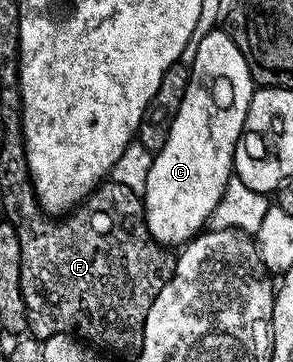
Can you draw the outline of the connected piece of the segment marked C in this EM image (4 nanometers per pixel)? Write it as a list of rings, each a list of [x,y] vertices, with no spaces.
[[[225,29],[211,30],[203,37],[203,41],[199,42],[195,61],[188,69],[187,93],[175,113],[173,124],[169,126],[167,145],[163,145],[163,149],[154,154],[151,173],[147,173],[147,189],[143,196],[145,224],[151,237],[170,249],[184,245],[194,235],[201,234],[215,211],[215,205],[219,205],[219,197],[223,197],[227,181],[234,178],[233,154],[255,90],[245,55]]]

